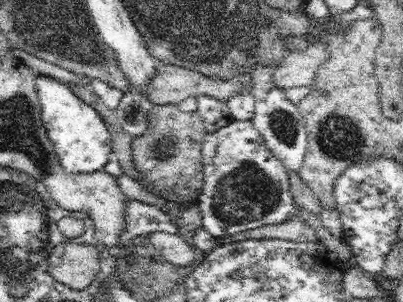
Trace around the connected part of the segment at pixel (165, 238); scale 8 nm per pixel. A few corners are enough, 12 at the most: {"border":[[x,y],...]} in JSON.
{"border":[[155,231],[149,240],[168,262],[193,264],[195,248],[179,234]]}

